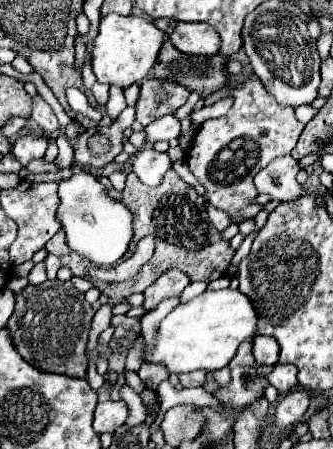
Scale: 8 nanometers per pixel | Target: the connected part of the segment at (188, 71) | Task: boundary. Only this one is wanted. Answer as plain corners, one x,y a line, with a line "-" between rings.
166,40
152,68
152,74
158,80
172,80
176,84
182,84
190,92
200,94
200,98
206,98
226,84
228,78
226,62
228,58
222,54
214,56
182,54

